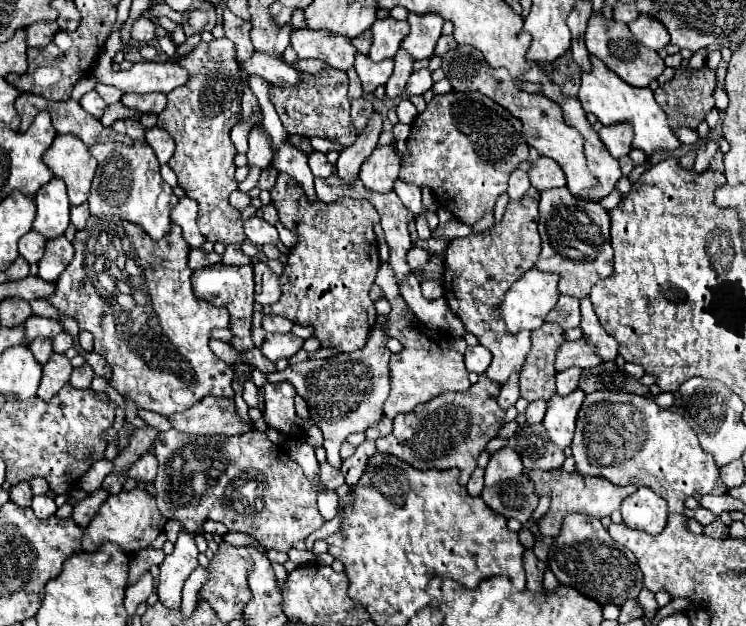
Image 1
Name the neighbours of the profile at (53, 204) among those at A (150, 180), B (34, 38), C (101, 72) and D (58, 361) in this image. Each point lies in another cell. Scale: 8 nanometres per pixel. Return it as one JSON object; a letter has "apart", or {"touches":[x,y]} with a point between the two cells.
{"A":"apart","B":"apart","C":"apart","D":"apart"}

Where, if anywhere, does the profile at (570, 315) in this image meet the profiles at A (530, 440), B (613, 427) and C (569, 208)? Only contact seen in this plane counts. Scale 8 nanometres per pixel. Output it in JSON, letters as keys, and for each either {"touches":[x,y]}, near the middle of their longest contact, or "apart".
{"A":"apart","B":"apart","C":{"touches":[571,295]}}

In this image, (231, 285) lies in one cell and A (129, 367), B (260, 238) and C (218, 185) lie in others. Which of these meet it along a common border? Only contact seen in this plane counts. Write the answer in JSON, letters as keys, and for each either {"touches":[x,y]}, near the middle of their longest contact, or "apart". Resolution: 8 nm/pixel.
{"A":{"touches":[209,301]},"B":"apart","C":"apart"}

